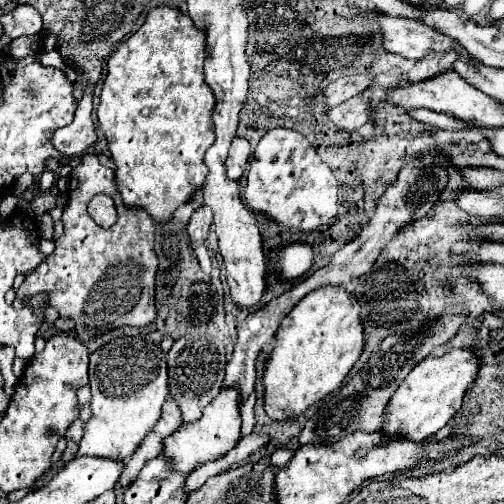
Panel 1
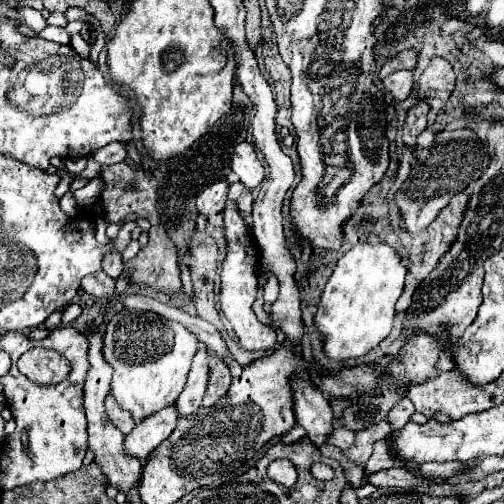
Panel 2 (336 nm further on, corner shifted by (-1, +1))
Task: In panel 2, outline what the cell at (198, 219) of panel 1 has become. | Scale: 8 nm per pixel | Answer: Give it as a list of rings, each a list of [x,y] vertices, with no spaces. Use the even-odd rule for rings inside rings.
[[[217,181],[197,197],[197,211],[205,217],[211,217],[215,213],[221,213],[225,209],[225,203],[227,203],[227,183]]]

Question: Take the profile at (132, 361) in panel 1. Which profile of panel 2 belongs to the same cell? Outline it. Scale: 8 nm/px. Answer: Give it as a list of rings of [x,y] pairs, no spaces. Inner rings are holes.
[[[127,307],[113,313],[103,333],[103,357],[113,367],[111,393],[119,407],[129,411],[133,421],[139,423],[163,407],[173,405],[183,391],[197,345],[197,337],[183,325],[167,321],[155,313],[135,313]]]

